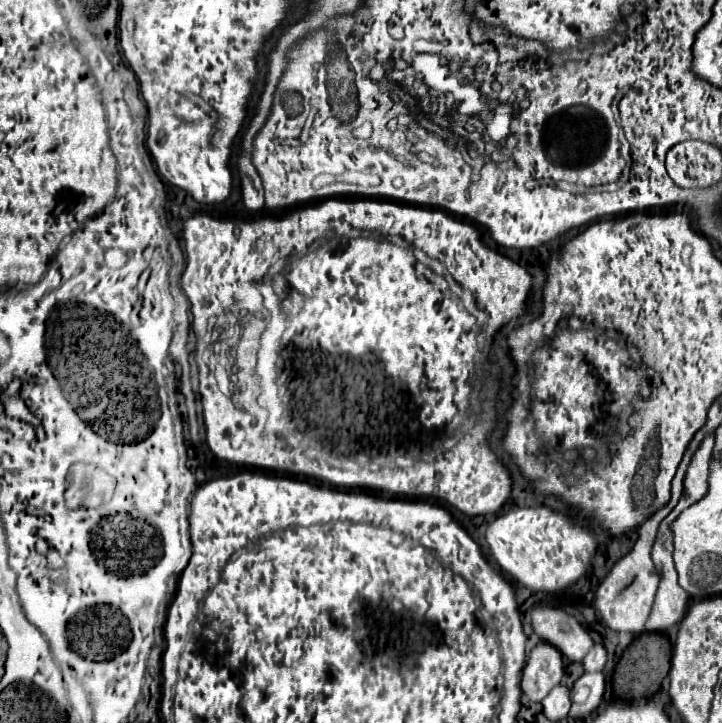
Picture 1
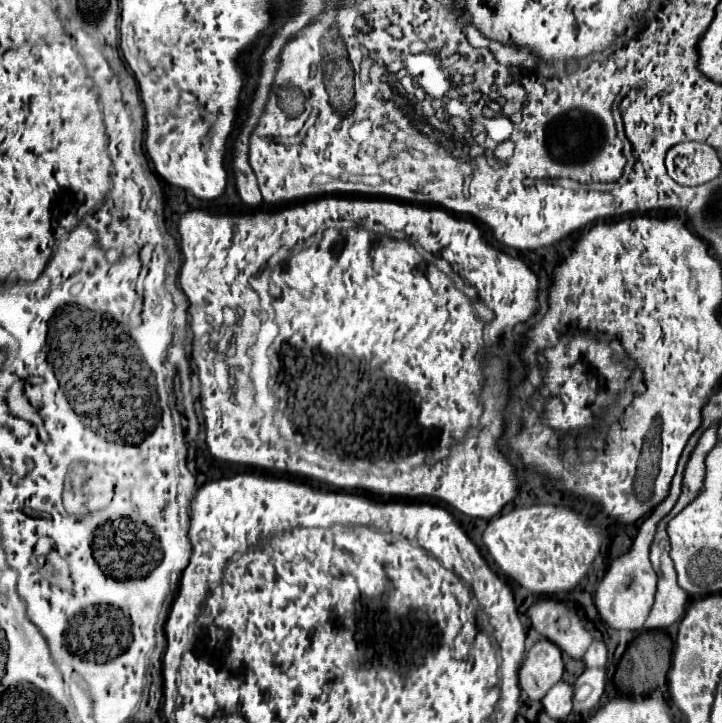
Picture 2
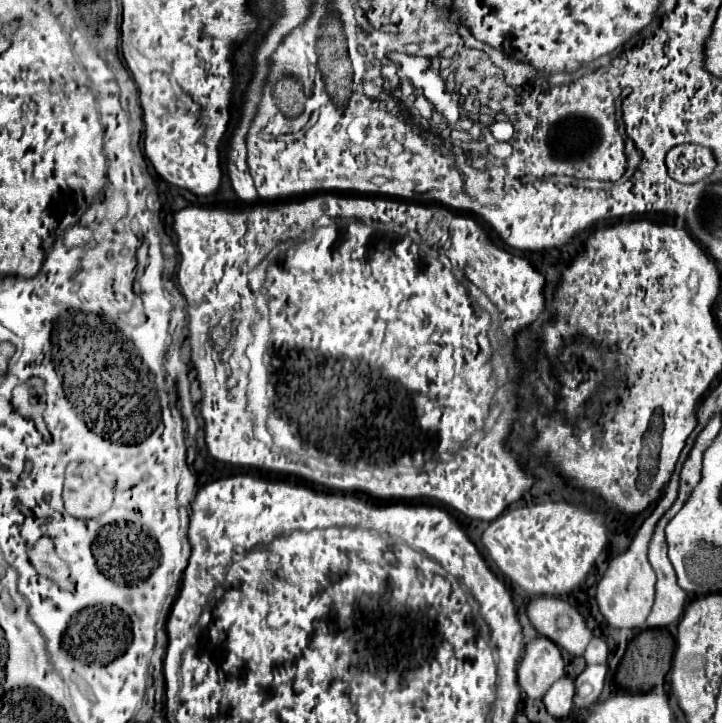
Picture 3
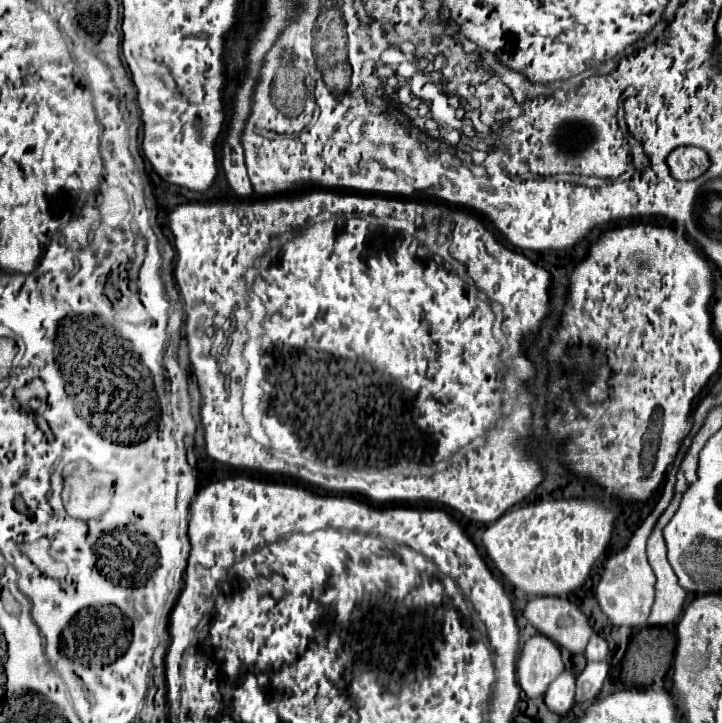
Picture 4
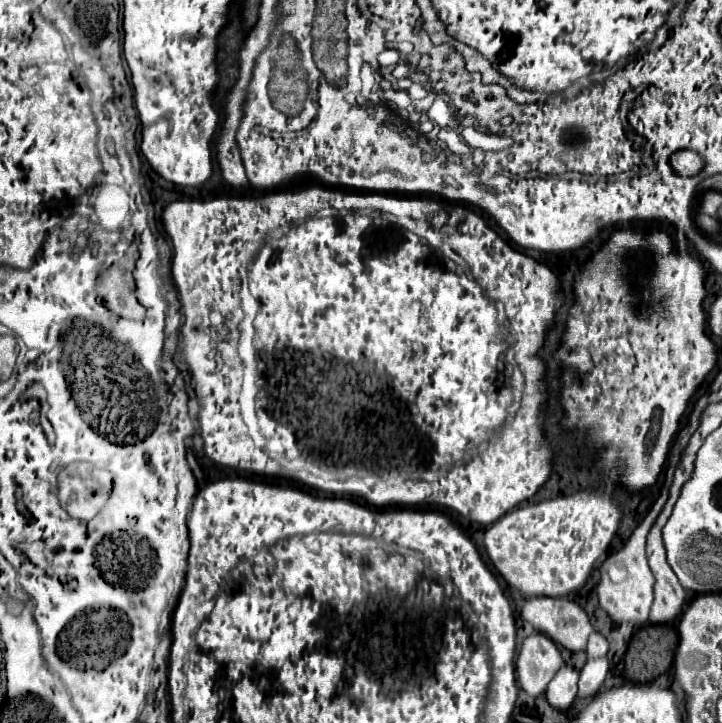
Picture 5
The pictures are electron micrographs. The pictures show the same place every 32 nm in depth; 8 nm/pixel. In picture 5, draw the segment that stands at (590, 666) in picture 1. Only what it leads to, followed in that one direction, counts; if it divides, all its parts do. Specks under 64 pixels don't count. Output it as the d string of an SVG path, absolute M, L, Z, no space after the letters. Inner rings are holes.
M592 632L590 634L590 638L588 638L588 648L586 648L586 652L588 652L588 658L598 658L598 656L606 656L606 652L608 652L608 640L600 634L600 632Z

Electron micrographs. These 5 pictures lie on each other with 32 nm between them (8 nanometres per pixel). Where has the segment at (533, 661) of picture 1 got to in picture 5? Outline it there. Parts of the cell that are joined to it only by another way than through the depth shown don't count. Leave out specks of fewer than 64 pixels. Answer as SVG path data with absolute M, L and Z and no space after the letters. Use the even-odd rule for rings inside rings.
M532 634L524 640L516 660L516 670L522 688L530 696L542 694L560 666L562 656L550 638Z

